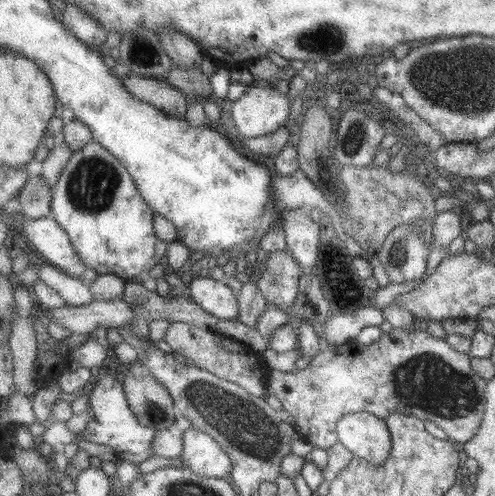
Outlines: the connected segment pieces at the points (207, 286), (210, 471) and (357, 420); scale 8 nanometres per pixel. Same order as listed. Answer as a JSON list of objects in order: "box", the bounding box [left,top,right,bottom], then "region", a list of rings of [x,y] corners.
[{"box":[184,276,238,320],"region":[[[197,276],[192,279],[191,284],[184,290],[185,296],[195,302],[205,312],[219,318],[220,320],[238,319],[238,305],[235,291],[228,288],[224,281],[212,280],[210,277]]]},{"box":[180,427,231,479],"region":[[[190,427],[180,434],[183,441],[181,467],[189,469],[195,475],[228,479],[231,461],[215,440],[195,427]]]},{"box":[336,411,391,464],"region":[[[360,411],[344,415],[336,423],[337,440],[353,454],[371,464],[383,464],[391,450],[384,420]]]}]

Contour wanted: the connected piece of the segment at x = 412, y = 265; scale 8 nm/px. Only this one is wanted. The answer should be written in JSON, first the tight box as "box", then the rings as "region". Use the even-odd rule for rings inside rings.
{"box":[376,224,432,284],"region":[[[399,224],[388,232],[382,247],[376,252],[379,264],[383,266],[390,284],[401,284],[405,281],[415,281],[426,272],[427,256],[432,244],[425,244],[419,236],[419,226],[415,224]]]}

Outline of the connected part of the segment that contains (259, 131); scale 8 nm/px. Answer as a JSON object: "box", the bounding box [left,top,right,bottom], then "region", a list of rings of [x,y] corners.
{"box":[226,85,289,137],"region":[[[249,85],[239,99],[226,104],[226,108],[231,114],[231,121],[238,134],[255,137],[275,132],[279,127],[285,126],[289,116],[289,99],[285,93],[279,93],[275,87],[267,89]]]}

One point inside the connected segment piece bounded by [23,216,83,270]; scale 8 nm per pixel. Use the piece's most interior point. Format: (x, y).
(50, 239)

